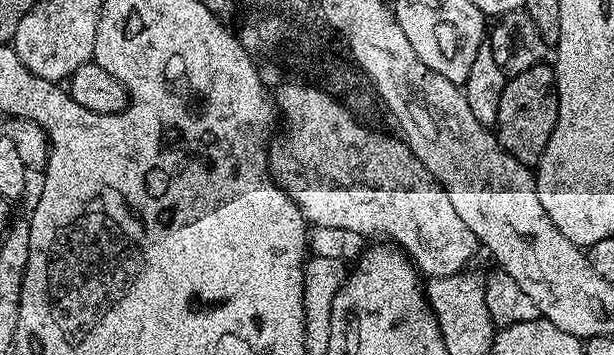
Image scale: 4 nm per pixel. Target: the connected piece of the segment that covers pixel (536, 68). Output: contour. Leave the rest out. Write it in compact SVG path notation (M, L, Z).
M535 61L520 75L511 75L501 93L501 105L497 109L494 130L499 136L499 144L517 161L528 165L538 164L545 145L557 125L559 98L555 88L555 69L543 61Z

